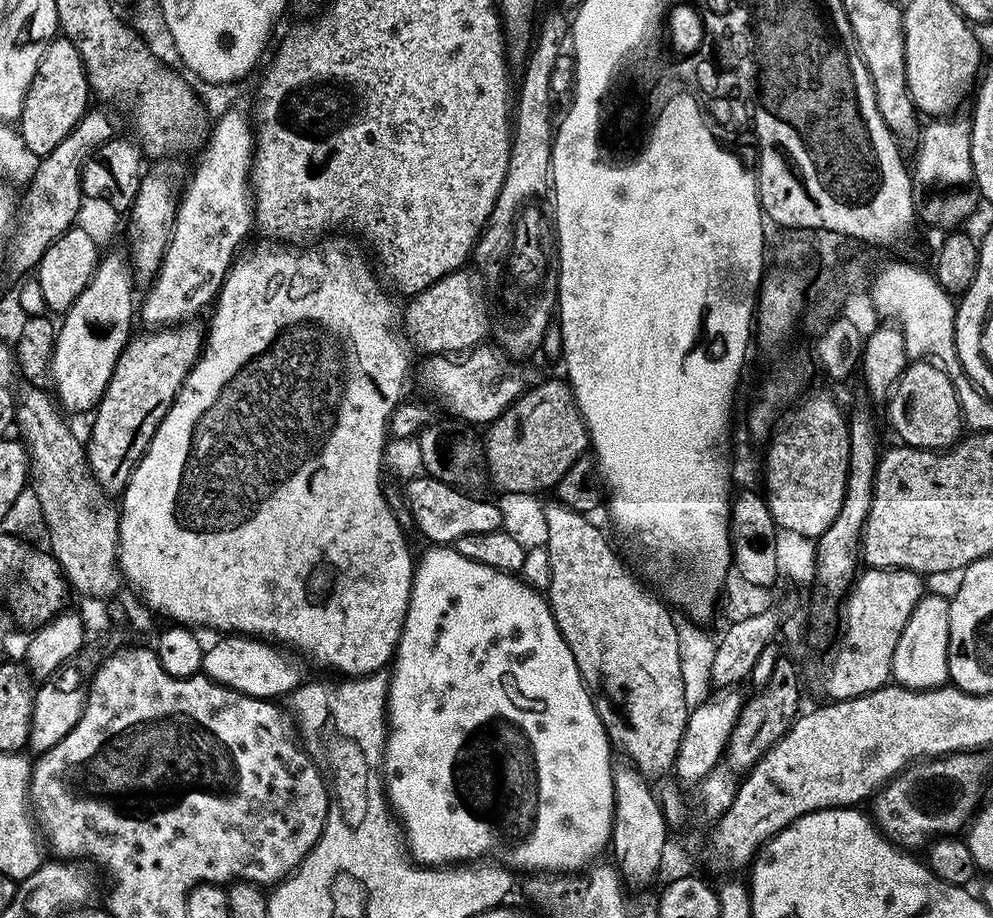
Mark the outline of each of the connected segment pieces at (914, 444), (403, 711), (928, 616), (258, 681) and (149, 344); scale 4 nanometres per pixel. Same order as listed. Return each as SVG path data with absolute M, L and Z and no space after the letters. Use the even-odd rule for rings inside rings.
M911 361L897 380L887 404L888 420L899 441L907 447L939 451L951 447L961 437L964 423L956 391L933 361Z
M428 546L424 557L421 560L419 557L414 564L408 613L390 665L386 719L388 738L384 742L382 765L384 790L413 861L424 866L456 866L461 862L491 858L509 870L521 868L524 874L575 874L589 867L599 857L596 855L609 847L616 805L612 781L614 748L596 712L592 694L574 662L574 654L570 654L570 646L566 646L558 622L554 622L552 607L519 575L462 558L452 546Z
M925 594L914 606L912 617L906 622L894 650L891 679L905 688L923 690L949 683L948 635L950 634L950 600L947 595Z
M226 634L218 639L220 640L205 649L201 668L203 675L216 684L238 690L239 693L257 700L272 700L287 697L288 693L299 688L307 677L305 668L276 649L275 643L239 634Z
M185 322L183 324L178 324L175 326L160 326L155 330L144 330L144 332L139 336L139 334L133 335L128 341L128 345L122 350L122 354L118 358L118 362L114 366L114 374L110 378L110 382L106 386L104 391L104 396L100 399L99 404L96 405L94 409L94 415L91 417L92 420L92 433L89 434L88 440L86 436L86 455L88 458L88 468L92 472L92 477L95 478L96 484L100 487L105 494L116 494L123 493L124 488L128 485L128 479L132 477L132 472L139 464L142 457L144 457L144 452L150 446L150 442L154 438L154 434L158 430L158 426L162 422L162 418L166 418L166 414L170 410L170 406L176 400L176 396L180 393L180 388L184 384L184 380L190 374L190 370L196 364L196 359L200 357L202 351L202 332L195 328L195 323Z

